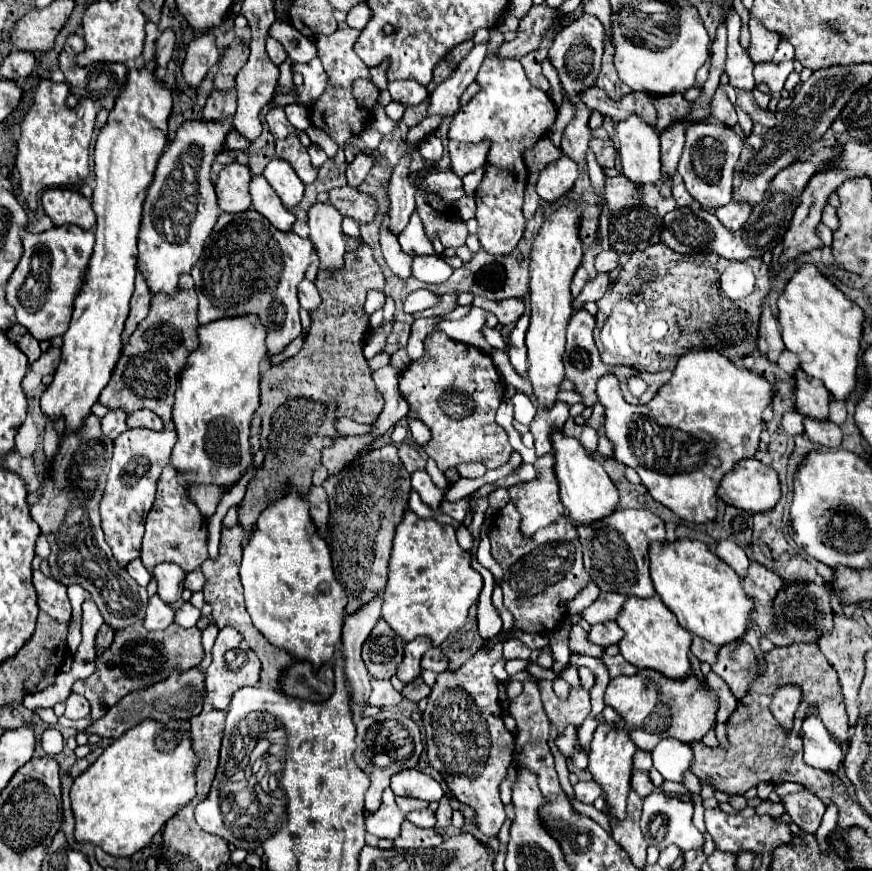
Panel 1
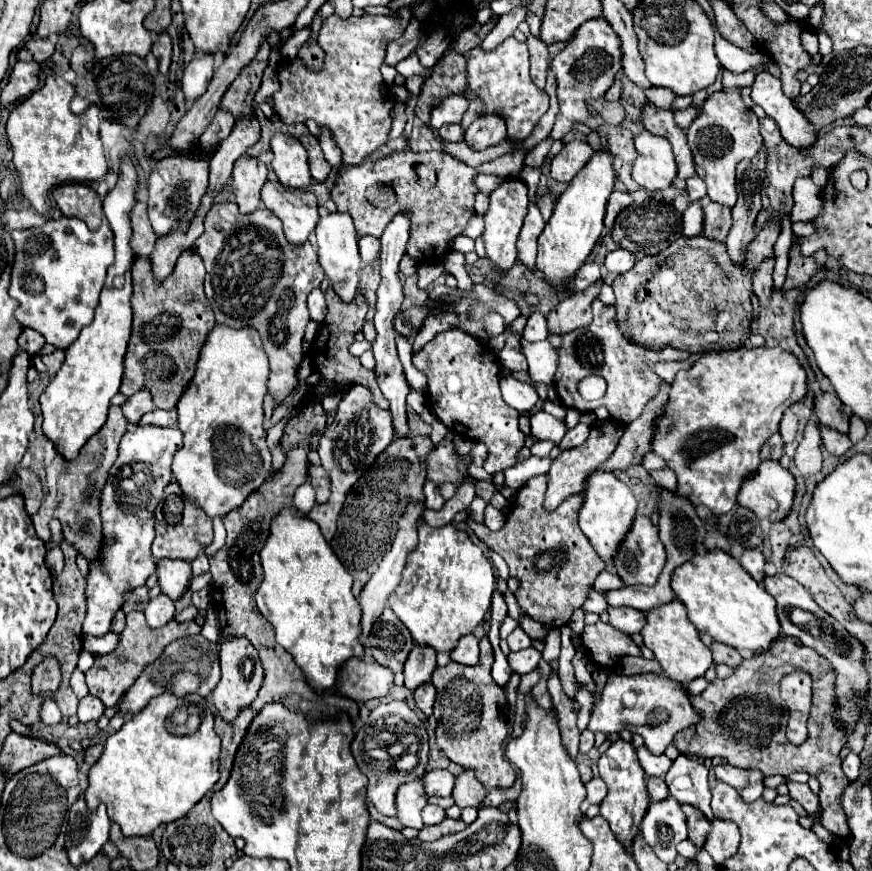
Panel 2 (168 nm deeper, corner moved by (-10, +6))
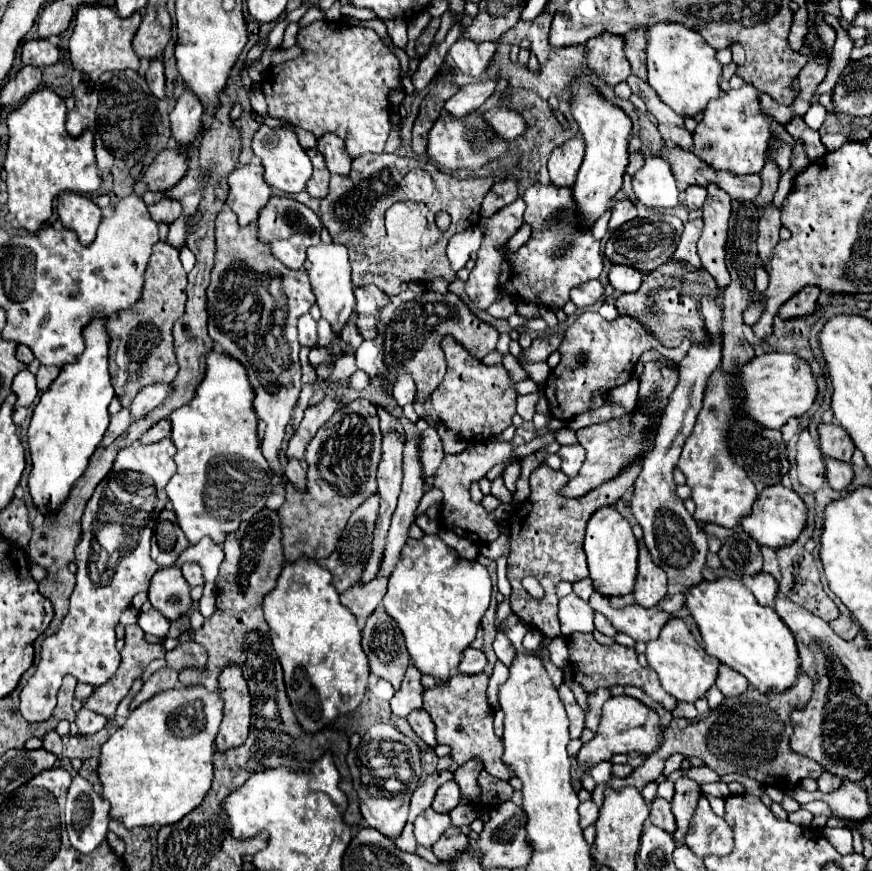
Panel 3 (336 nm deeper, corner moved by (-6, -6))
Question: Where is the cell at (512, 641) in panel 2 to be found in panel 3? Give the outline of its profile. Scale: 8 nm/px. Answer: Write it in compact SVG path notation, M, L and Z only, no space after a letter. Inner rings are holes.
M498 632L498 634L496 634L496 640L494 640L494 652L496 652L496 656L498 656L500 662L504 662L506 666L512 666L514 656L516 656L516 650L514 650L512 642L506 638L504 632Z

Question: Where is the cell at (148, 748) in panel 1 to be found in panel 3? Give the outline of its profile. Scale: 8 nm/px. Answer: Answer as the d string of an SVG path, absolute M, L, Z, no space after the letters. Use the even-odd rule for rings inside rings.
M204 686L172 688L142 702L110 738L102 744L98 780L102 782L102 798L112 804L110 818L122 822L128 830L168 826L180 822L188 812L198 808L212 786L212 754L214 738L222 722L222 700L206 692Z

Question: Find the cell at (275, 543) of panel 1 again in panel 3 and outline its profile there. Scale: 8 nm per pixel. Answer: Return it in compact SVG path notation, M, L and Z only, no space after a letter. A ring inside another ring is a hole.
M300 556L300 560L296 562L284 562L276 586L264 596L262 606L264 618L270 626L270 640L274 652L278 654L284 670L286 692L298 720L302 722L302 728L306 732L316 732L340 714L352 712L362 702L370 670L368 658L360 646L360 628L354 614L346 606L342 606L340 594L332 586L332 574L308 556Z

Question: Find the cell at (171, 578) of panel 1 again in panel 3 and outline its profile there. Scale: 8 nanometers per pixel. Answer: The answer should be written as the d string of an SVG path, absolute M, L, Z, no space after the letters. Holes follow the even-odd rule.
M160 568L150 582L148 598L156 610L160 610L168 620L176 620L190 610L190 586L184 580L180 568Z

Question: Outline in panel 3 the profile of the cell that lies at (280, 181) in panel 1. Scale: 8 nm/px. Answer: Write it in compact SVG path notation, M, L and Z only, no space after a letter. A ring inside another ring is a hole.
M260 126L260 130L254 134L252 148L254 148L254 154L262 160L264 180L272 188L278 188L278 190L282 190L286 194L306 190L306 182L308 182L308 178L312 174L312 164L310 164L310 158L306 154L306 150L298 144L298 138L296 138L294 132L282 130L282 128Z

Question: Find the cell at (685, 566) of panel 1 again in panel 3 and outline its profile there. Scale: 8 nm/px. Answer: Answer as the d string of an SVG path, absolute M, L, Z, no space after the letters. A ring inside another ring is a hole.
M728 576L702 580L684 592L684 604L698 624L704 650L710 656L746 676L760 692L784 692L794 684L800 658L792 632L770 606L758 604L740 580Z

